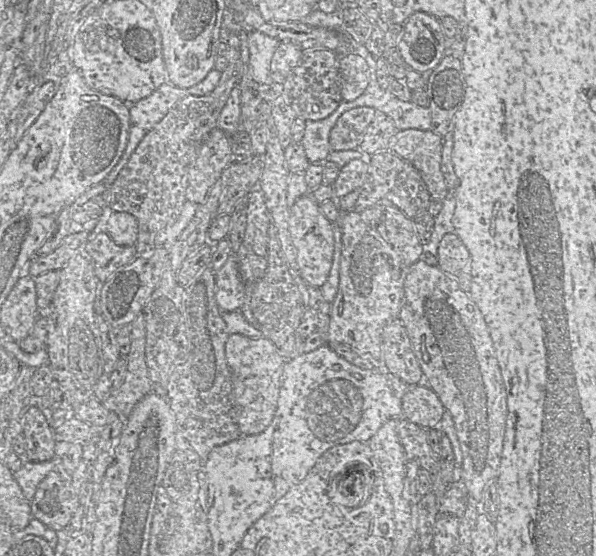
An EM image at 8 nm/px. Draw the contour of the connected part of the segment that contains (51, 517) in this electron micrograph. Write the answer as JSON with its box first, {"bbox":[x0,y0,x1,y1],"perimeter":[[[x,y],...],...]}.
{"bbox":[30,463,79,531],"perimeter":[[[60,463],[39,483],[30,501],[33,518],[55,531],[68,526],[79,506],[79,497]]]}

